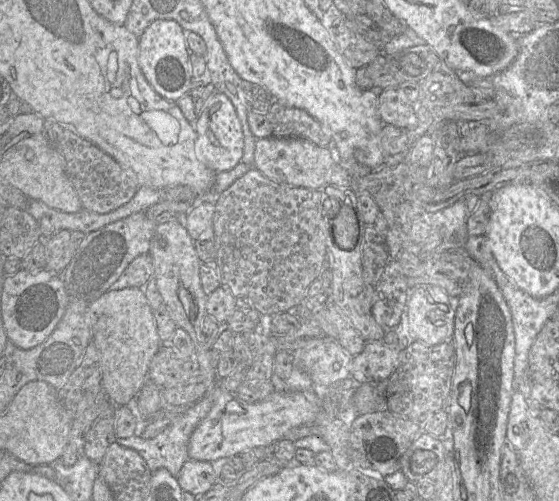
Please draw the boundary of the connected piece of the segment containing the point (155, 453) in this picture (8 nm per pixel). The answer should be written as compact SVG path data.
M213 387L207 394L197 402L190 405L182 414L180 414L163 432L154 438L145 439L140 435L133 435L127 438L117 438L116 442L127 448L137 451L147 463L150 471L165 468L174 477L178 477L183 464L189 460L188 442L198 426L198 424L207 416L213 404Z

